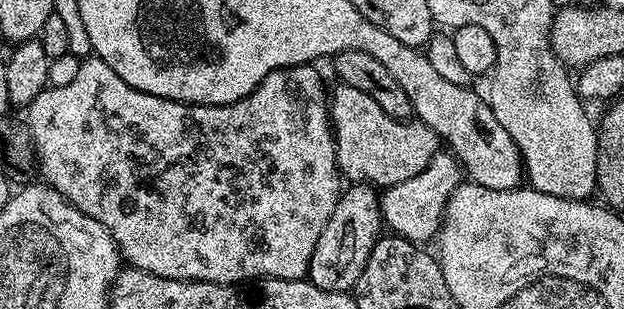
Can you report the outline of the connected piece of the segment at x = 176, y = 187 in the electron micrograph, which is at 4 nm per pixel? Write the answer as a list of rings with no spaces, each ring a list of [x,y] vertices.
[[[87,58],[80,63],[77,75],[74,76],[73,82],[69,82],[69,86],[57,86],[44,88],[41,94],[37,94],[35,101],[26,109],[25,123],[27,129],[31,131],[31,137],[35,143],[35,159],[37,161],[38,175],[45,181],[48,188],[57,190],[69,201],[73,206],[77,206],[77,210],[81,210],[81,214],[89,214],[89,218],[97,218],[97,222],[101,222],[101,226],[105,226],[109,230],[109,234],[113,238],[113,242],[119,248],[119,255],[132,268],[140,268],[149,274],[157,274],[161,278],[169,278],[170,280],[200,280],[201,282],[209,282],[210,284],[239,284],[240,282],[258,282],[264,278],[268,280],[302,280],[306,277],[309,270],[309,262],[313,258],[313,250],[317,250],[317,238],[321,238],[321,234],[325,230],[325,226],[329,222],[329,218],[333,214],[333,210],[337,206],[341,195],[341,187],[339,188],[339,180],[341,181],[341,173],[339,171],[339,163],[335,157],[335,133],[331,131],[331,114],[329,111],[329,88],[323,85],[323,80],[319,77],[318,67],[309,64],[298,64],[292,68],[282,68],[281,70],[273,70],[260,82],[245,98],[241,98],[232,104],[182,104],[180,100],[170,100],[169,98],[161,98],[157,94],[145,94],[141,90],[137,90],[133,86],[126,84],[123,79],[105,61],[98,58]]]

